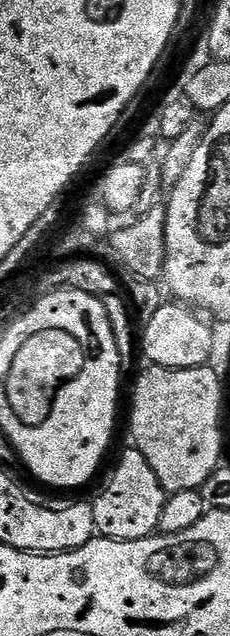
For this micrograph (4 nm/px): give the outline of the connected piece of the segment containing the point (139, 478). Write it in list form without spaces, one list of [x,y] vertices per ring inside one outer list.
[[[128,446],[107,484],[107,489],[93,500],[96,533],[108,540],[140,540],[152,535],[161,522],[161,510],[167,497],[168,493],[163,491],[145,454],[141,454],[134,446]]]

